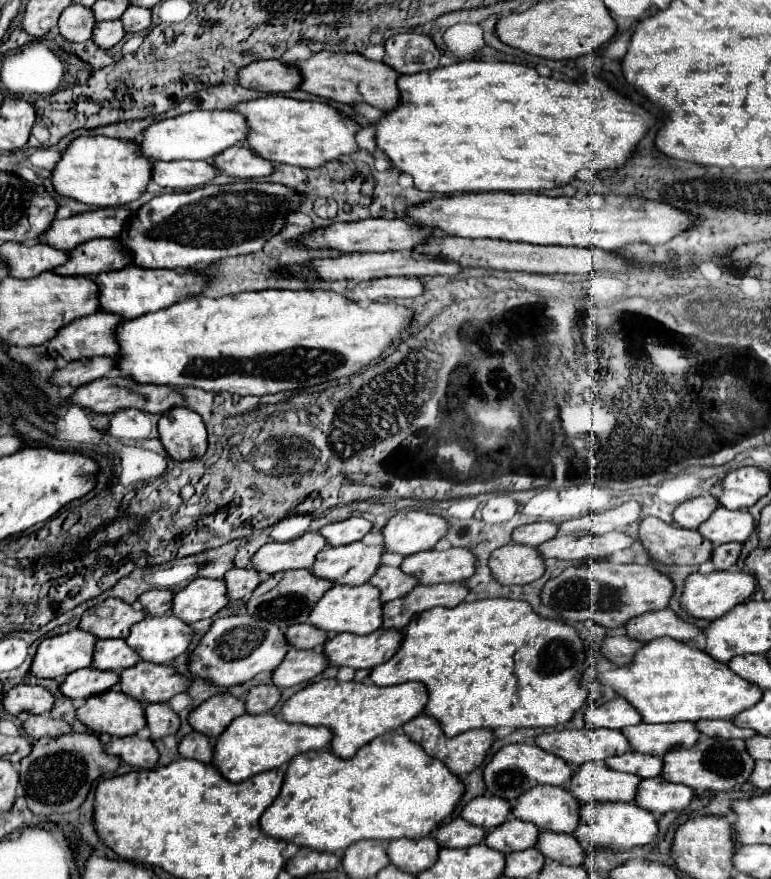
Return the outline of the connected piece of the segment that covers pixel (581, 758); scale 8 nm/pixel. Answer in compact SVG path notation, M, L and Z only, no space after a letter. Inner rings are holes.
M608 728L548 732L540 734L536 738L536 744L574 766L582 766L590 760L604 760L630 750L630 744L620 730Z

